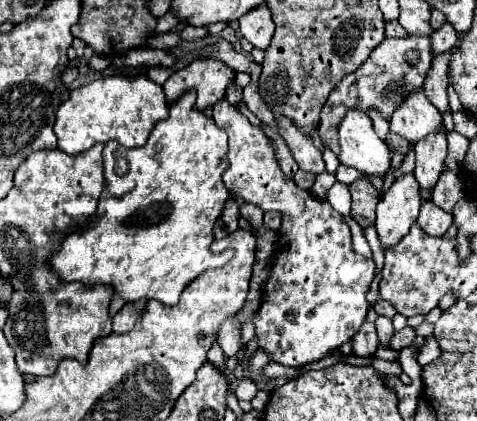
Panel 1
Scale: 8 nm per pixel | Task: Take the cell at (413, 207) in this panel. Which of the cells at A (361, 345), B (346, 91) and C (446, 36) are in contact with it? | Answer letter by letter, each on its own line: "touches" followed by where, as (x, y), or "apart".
A: apart
B: apart
C: apart

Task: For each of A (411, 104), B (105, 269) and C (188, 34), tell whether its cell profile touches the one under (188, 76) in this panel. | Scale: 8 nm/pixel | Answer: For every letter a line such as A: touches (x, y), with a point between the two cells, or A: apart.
A: apart
B: touches (194, 102)
C: apart

